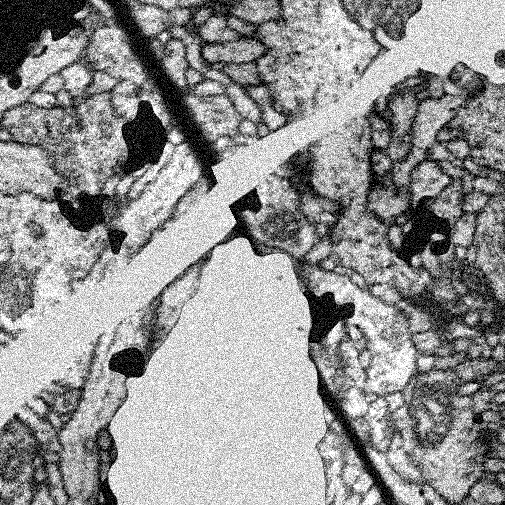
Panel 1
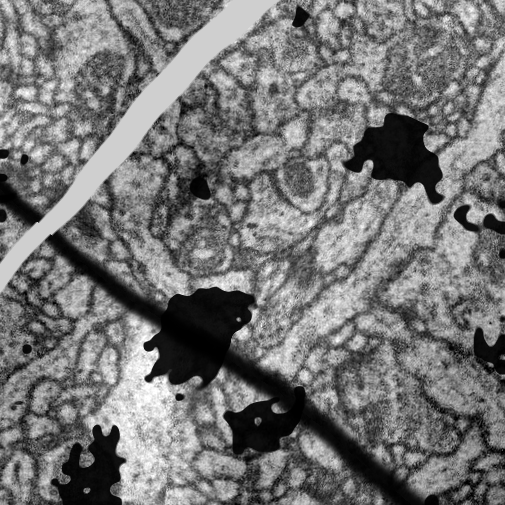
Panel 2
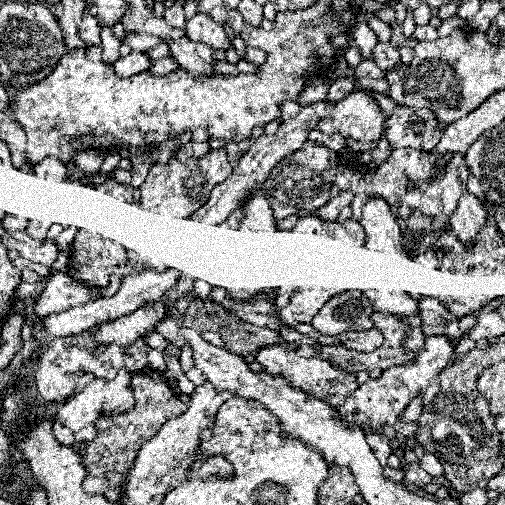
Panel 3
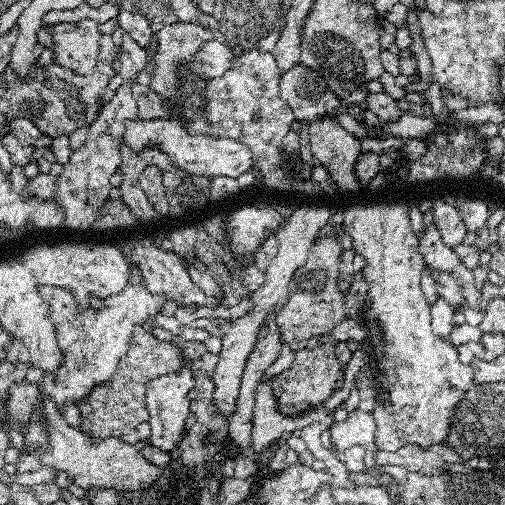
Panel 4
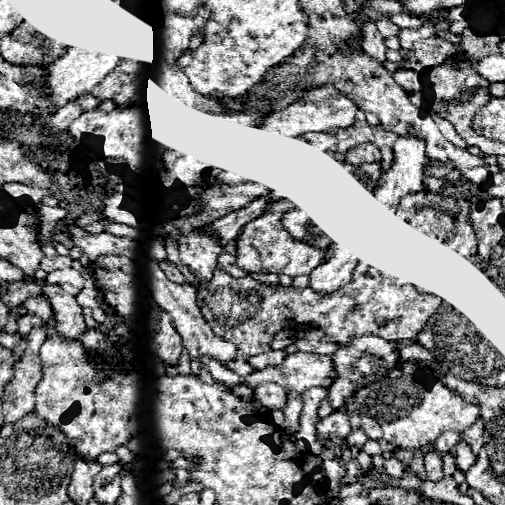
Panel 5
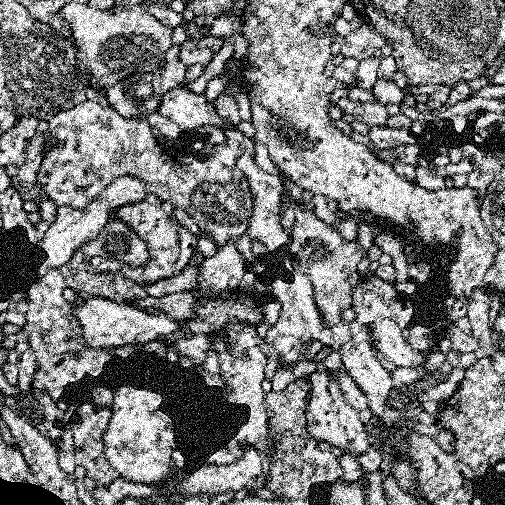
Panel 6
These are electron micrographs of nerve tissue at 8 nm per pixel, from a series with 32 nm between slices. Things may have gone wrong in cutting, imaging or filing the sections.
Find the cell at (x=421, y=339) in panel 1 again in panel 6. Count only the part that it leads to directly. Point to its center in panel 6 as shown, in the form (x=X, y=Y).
(x=228, y=106)

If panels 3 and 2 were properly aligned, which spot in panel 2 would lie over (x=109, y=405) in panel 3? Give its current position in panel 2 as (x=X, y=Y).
(x=375, y=431)

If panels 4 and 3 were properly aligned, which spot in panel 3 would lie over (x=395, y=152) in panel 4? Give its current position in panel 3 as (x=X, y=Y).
(x=344, y=65)

